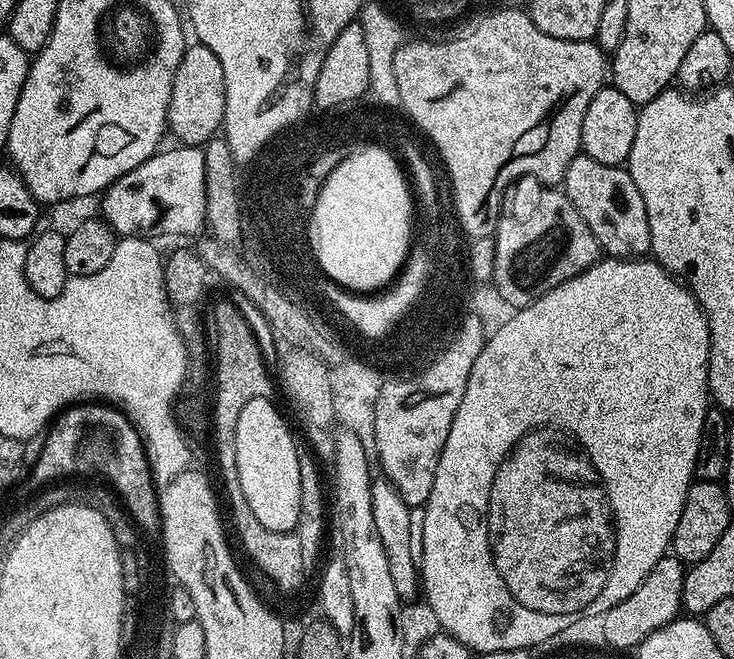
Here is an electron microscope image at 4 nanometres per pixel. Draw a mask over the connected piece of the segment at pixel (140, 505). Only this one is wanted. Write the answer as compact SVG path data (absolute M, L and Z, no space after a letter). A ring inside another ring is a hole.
M104 402L77 403L55 417L54 423L43 433L43 440L44 445L36 456L36 465L33 463L30 468L30 476L32 472L34 483L40 484L39 486L48 486L53 482L63 481L65 478L92 478L94 477L92 475L96 475L96 478L109 485L119 496L119 501L134 525L141 529L143 527L159 529L160 492L157 483L152 478L148 453L144 451L144 444L136 432L136 427L119 407L109 406Z

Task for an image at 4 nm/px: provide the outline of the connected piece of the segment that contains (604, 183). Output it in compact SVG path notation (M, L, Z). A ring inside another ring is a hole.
M577 154L566 170L562 191L574 210L578 210L582 222L590 226L590 234L594 234L599 242L601 253L618 260L635 260L651 253L652 239L646 206L627 167L619 164L606 166L606 162L594 162L594 158Z

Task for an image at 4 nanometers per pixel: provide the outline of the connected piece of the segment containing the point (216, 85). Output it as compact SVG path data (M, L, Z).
M192 42L185 47L182 62L178 62L178 70L174 74L174 86L170 90L170 106L168 107L167 131L177 136L184 146L204 146L221 131L226 110L226 78L222 75L222 62L205 44Z

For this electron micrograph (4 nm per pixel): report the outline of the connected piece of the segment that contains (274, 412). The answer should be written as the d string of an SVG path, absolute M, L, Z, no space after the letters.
M267 396L262 398L250 398L246 406L242 406L242 414L238 414L238 426L236 427L236 461L238 462L238 482L242 482L242 495L246 497L246 503L250 505L250 510L254 510L254 518L266 526L266 530L278 530L279 532L293 531L300 522L300 471L298 470L298 441L292 437L292 432L288 429L288 424L284 421L284 416L272 405L273 401Z

